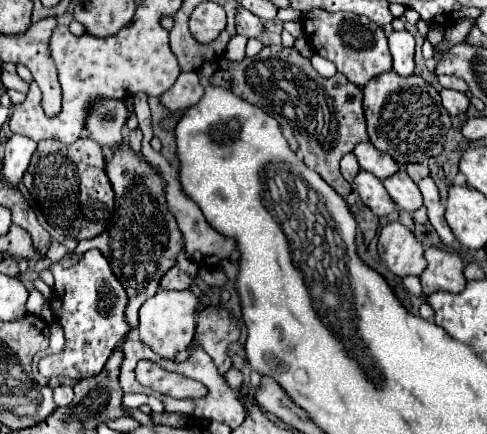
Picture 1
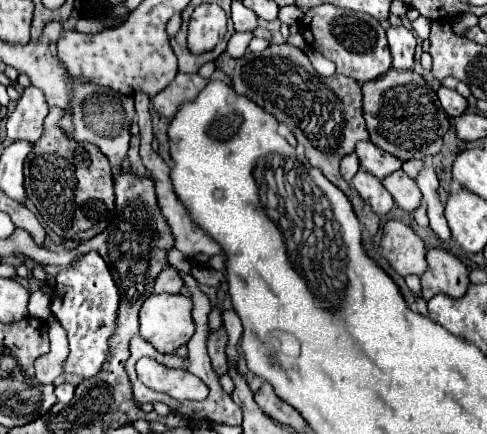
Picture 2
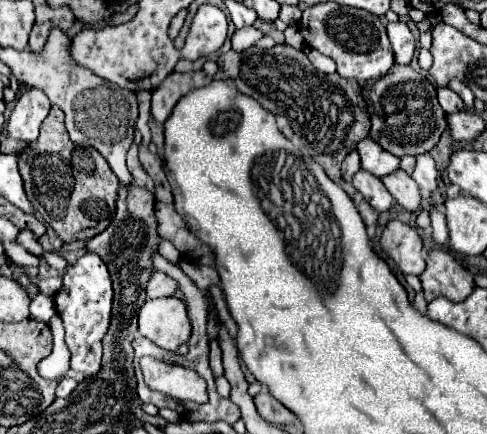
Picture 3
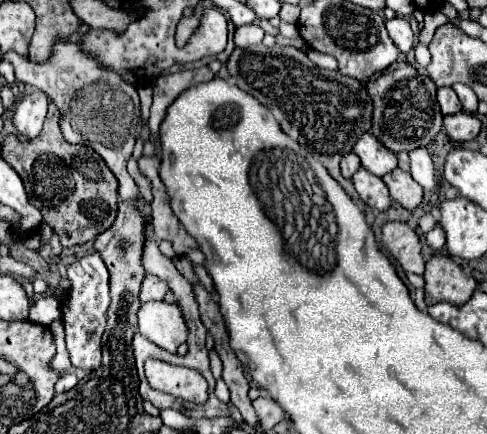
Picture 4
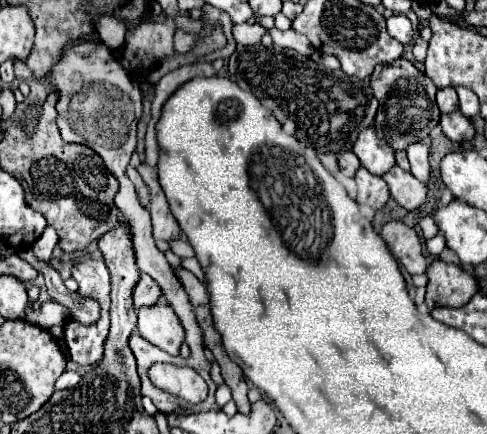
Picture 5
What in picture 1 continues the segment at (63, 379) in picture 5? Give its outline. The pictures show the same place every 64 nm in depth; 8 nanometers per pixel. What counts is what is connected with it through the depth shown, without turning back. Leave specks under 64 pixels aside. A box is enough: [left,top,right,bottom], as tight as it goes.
[54,386,74,408]

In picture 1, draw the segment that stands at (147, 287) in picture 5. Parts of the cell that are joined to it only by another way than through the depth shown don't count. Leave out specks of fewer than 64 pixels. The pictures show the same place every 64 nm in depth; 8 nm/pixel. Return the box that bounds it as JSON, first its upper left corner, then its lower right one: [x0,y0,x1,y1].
[160,266,194,290]

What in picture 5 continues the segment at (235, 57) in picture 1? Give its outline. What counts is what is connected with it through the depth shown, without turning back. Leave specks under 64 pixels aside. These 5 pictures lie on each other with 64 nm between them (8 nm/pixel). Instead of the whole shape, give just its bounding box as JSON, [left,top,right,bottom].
[232,24,268,46]

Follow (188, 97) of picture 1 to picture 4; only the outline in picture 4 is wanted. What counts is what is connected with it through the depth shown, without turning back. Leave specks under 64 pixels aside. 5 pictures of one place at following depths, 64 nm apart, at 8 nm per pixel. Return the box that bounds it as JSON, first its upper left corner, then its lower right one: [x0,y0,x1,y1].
[148,66,214,134]

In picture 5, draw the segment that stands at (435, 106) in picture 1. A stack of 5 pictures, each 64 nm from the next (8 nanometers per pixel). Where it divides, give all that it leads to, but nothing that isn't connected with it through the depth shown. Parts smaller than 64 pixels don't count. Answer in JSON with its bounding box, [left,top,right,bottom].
[370,58,440,150]

